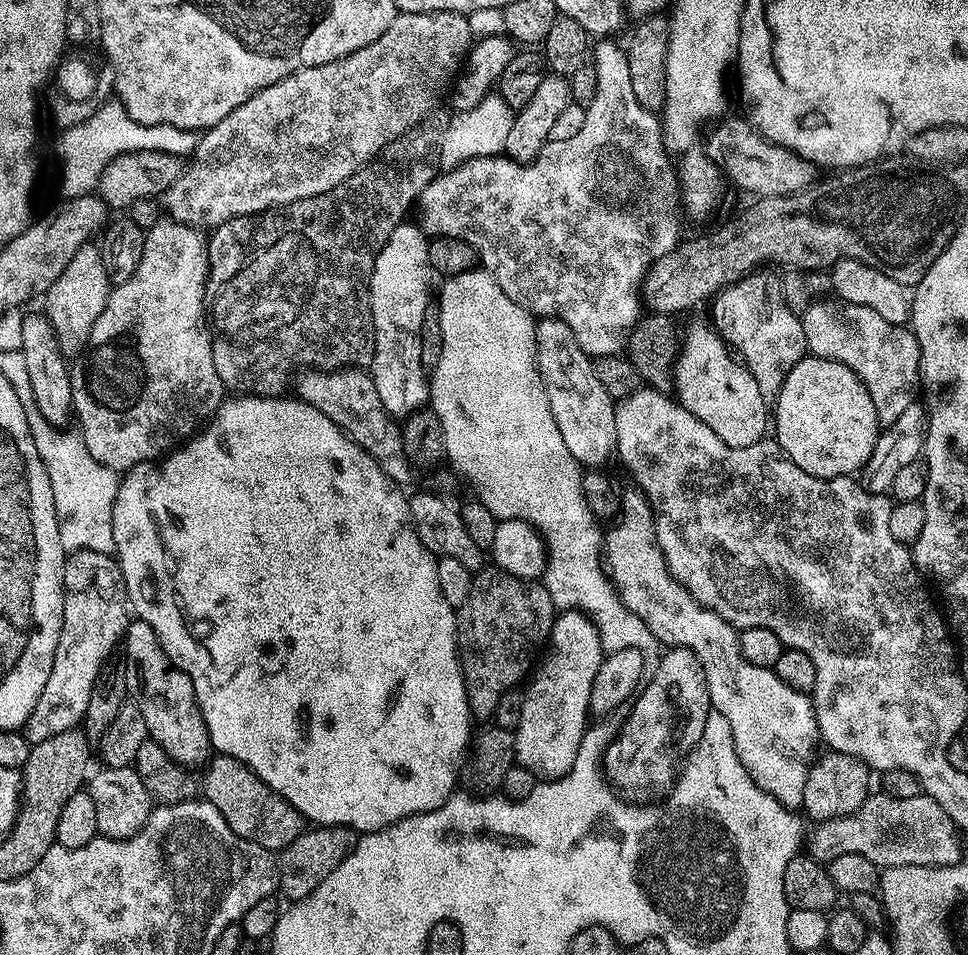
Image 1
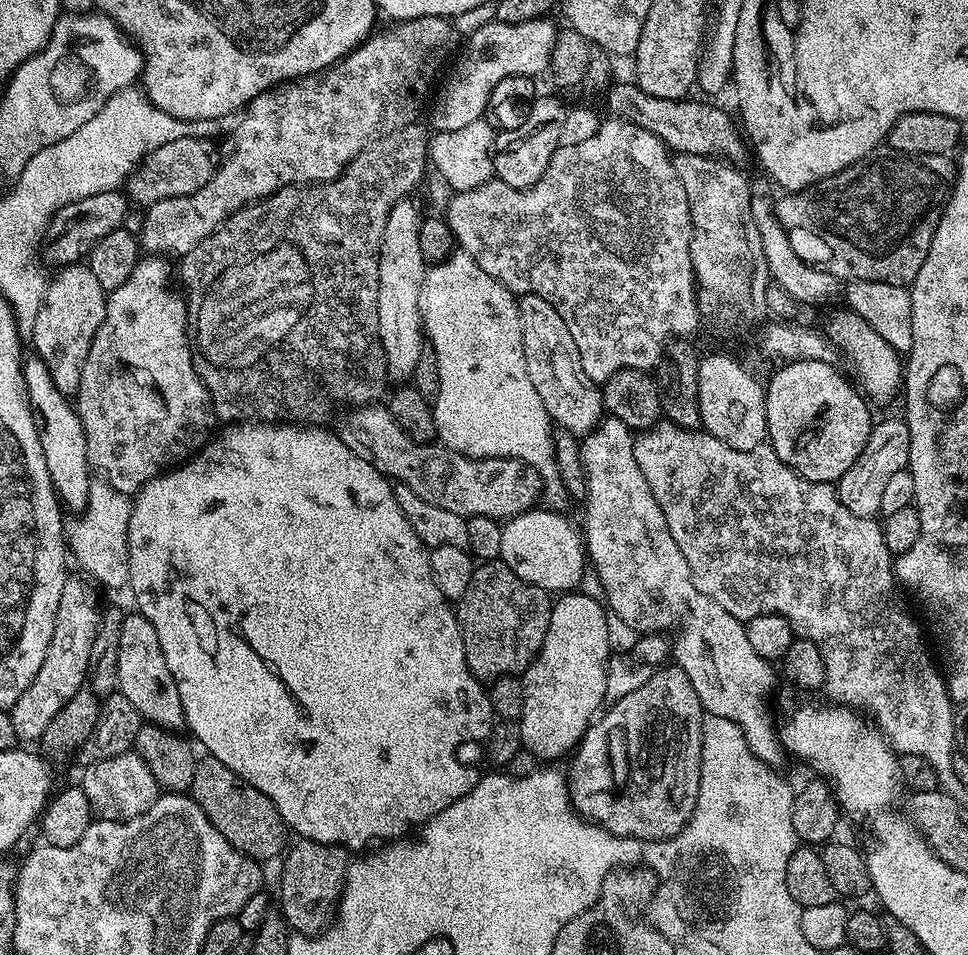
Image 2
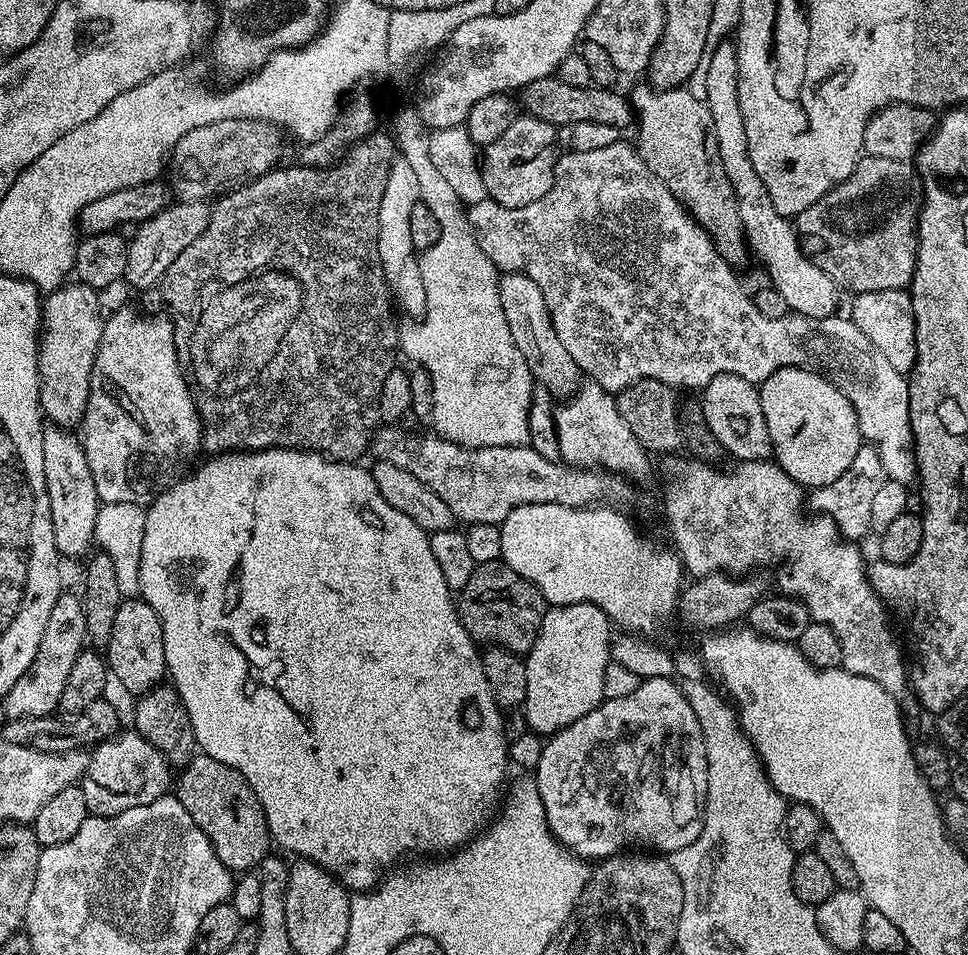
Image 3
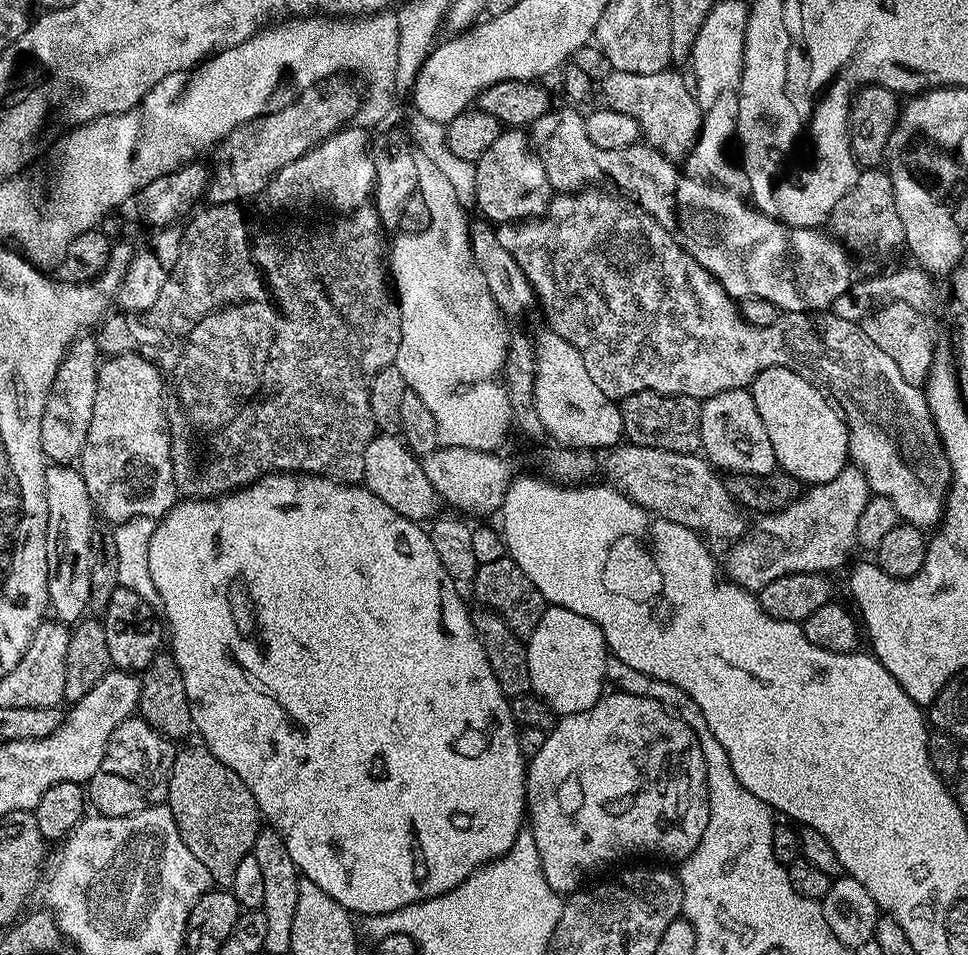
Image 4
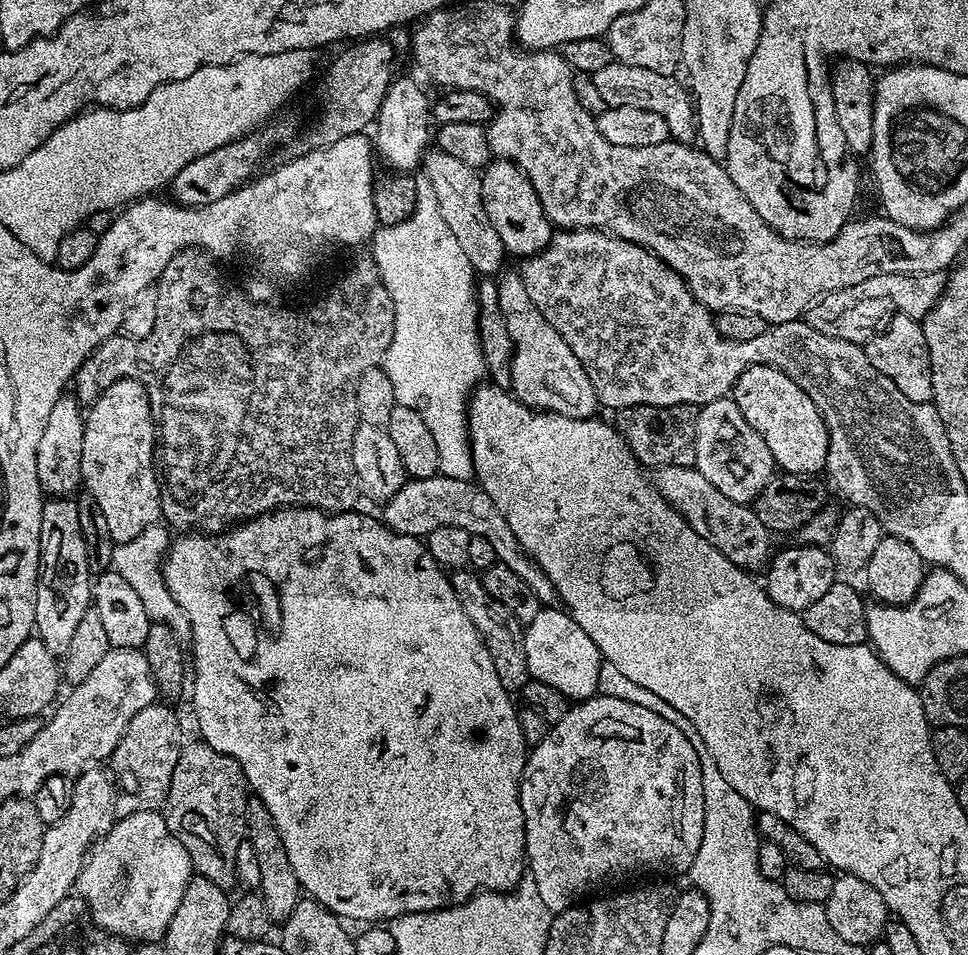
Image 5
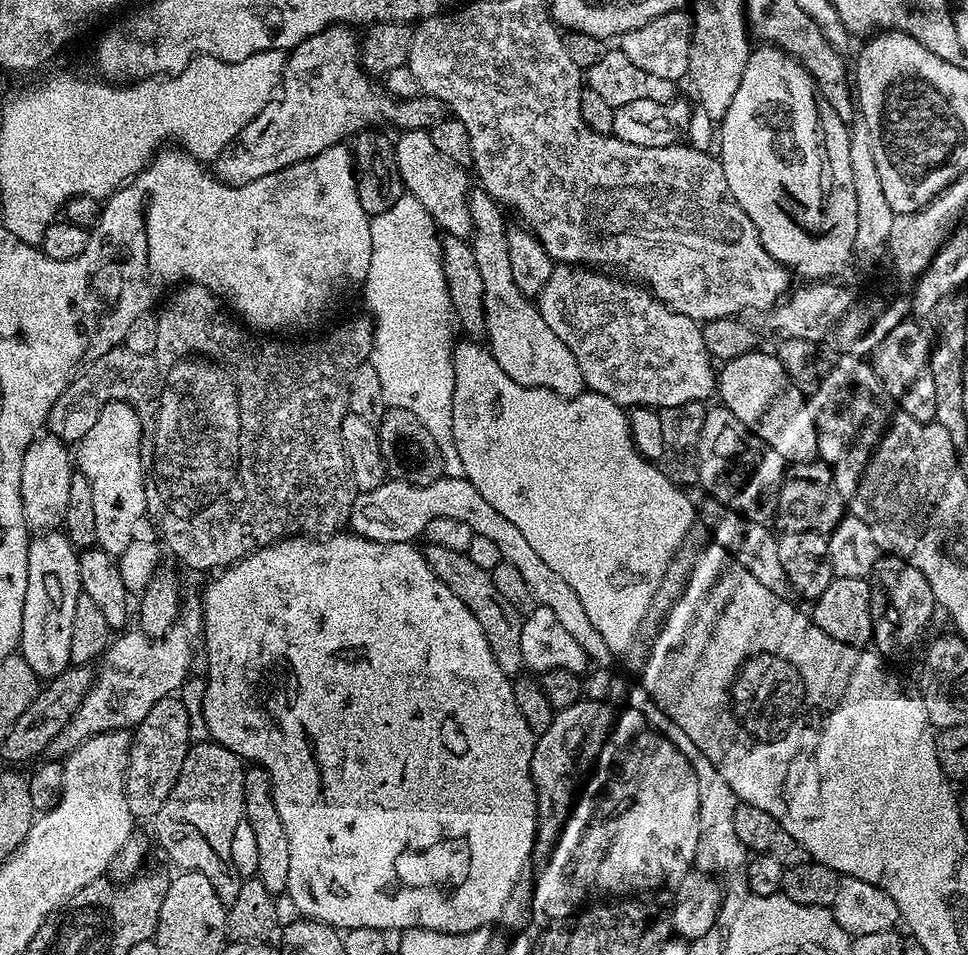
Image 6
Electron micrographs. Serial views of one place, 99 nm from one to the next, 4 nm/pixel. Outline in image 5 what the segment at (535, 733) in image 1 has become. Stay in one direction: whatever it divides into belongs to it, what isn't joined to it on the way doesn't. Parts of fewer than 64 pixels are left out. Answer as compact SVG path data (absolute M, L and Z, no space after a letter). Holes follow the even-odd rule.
M560 606L541 607L540 613L524 629L526 663L531 679L554 686L570 702L588 700L597 695L602 657L598 646L574 618Z

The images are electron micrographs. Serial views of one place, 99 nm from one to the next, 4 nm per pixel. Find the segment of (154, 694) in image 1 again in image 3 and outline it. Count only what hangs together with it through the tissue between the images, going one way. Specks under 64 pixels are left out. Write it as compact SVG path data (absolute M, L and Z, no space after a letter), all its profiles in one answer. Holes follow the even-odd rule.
M128 598L118 606L118 614L114 614L114 630L110 630L110 642L106 649L106 663L111 675L128 692L143 694L151 692L166 676L166 654L164 653L164 639L162 638L162 622L158 614L150 605L139 598Z

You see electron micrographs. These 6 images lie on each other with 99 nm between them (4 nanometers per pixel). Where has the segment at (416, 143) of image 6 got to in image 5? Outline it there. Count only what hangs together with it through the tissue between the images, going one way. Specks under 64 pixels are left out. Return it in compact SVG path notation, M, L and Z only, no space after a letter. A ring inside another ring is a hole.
M430 148L424 153L421 169L432 182L437 208L463 249L473 271L482 276L497 275L503 269L502 262L506 259L507 252L502 238L498 235L498 230L491 225L485 206L482 204L479 171L437 148Z

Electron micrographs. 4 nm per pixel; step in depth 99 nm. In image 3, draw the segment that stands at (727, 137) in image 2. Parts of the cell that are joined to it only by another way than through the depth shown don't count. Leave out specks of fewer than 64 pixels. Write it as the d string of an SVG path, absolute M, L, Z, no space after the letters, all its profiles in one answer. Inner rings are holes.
M555 74L551 76L547 76L546 78L538 78L534 82L530 82L529 84L525 84L522 89L522 95L524 95L524 104L522 100L522 108L525 113L529 116L533 116L534 118L542 118L542 122L550 122L551 124L557 125L557 126L571 126L573 124L577 124L578 122L606 122L608 126L614 126L618 130L624 130L624 127L627 126L628 123L633 123L634 120L634 113L632 110L632 106L629 100L629 97L627 95L619 96L618 93L616 93L616 90L613 90L612 88L598 88L598 87L591 87L591 88L583 88L582 86L566 86L566 82L562 82L559 80Z

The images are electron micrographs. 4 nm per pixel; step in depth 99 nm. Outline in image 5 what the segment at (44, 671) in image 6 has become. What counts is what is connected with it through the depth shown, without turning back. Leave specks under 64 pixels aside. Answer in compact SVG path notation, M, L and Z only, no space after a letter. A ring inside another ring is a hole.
M48 498L42 510L40 531L40 577L36 583L35 635L53 654L62 654L70 646L70 637L78 627L82 614L93 603L93 573L88 571L86 542L82 542L82 526L78 526L75 499Z

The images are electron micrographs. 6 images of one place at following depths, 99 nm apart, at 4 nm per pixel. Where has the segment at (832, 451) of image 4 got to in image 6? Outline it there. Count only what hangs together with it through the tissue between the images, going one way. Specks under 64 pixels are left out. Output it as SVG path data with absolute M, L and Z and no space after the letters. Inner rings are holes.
M757 350L742 354L733 360L723 361L718 372L719 396L719 403L728 408L730 414L734 414L734 418L738 418L738 422L742 422L742 426L746 426L758 438L762 438L762 442L766 442L766 446L778 450L778 454L785 462L806 464L817 455L816 423L812 417L812 411L808 408L800 387L791 380L788 372L782 366L779 355L772 353L771 356L768 352Z

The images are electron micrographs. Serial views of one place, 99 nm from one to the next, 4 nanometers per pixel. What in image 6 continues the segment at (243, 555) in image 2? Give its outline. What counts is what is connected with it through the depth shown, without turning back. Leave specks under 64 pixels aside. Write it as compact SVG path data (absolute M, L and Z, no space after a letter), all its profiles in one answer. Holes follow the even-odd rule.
M333 534L333 535L331 535L331 536L329 536L329 537L327 537L327 538L309 538L309 537L307 537L307 536L301 536L301 535L299 535L299 536L289 536L289 537L287 537L287 538L285 538L285 539L283 539L283 540L277 540L277 541L276 541L276 543L274 543L274 544L267 544L267 545L266 545L266 546L265 546L265 548L257 548L257 549L256 549L256 551L254 551L254 552L250 552L250 553L247 553L247 554L245 554L245 556L244 556L244 557L242 557L242 559L241 559L241 560L238 560L238 561L236 561L236 563L234 563L234 564L229 564L229 565L228 565L228 567L227 567L227 568L225 568L225 569L223 569L223 571L221 571L221 572L220 572L220 573L219 573L219 574L216 574L216 575L213 575L213 576L212 576L212 577L211 577L211 579L212 579L212 578L213 578L213 580L212 580L212 581L210 581L210 582L209 582L209 584L208 584L208 585L206 585L206 586L205 586L205 588L204 588L204 600L203 600L203 599L202 599L202 641L203 641L203 640L204 640L204 648L205 648L205 650L206 650L206 651L208 651L208 672L206 672L206 679L207 679L207 684L206 684L206 686L205 686L205 694L204 694L204 716L205 716L205 722L206 722L206 726L207 726L207 727L208 727L208 735L209 735L209 737L211 737L211 739L212 739L212 740L213 740L213 741L215 741L215 742L216 742L216 743L218 743L218 744L220 744L220 745L222 745L222 747L225 747L225 748L226 748L226 750L230 750L230 751L232 751L232 752L233 752L233 753L234 753L234 754L236 754L236 755L237 755L237 756L238 756L238 757L240 757L240 758L241 758L241 760L243 760L243 761L244 761L244 762L247 762L247 763L248 763L248 764L249 764L249 765L252 765L252 766L259 766L259 767L262 767L262 768L264 768L264 769L265 769L265 770L266 770L266 771L267 771L267 772L268 772L268 777L269 777L269 778L270 778L270 782L271 782L271 783L272 783L272 797L273 797L273 798L274 798L274 806L278 806L278 818L282 818L282 830L286 830L286 842L290 842L290 878L289 878L289 879L288 879L288 887L287 887L287 889L286 889L286 896L289 896L289 898L290 898L290 899L292 899L292 904L293 904L293 906L294 906L294 907L296 907L296 908L297 908L297 910L298 910L298 911L300 911L300 912L297 912L297 913L299 913L299 915L300 915L300 916L301 916L301 917L304 917L304 918L307 918L307 919L310 919L310 920L320 920L320 921L321 921L321 922L322 922L322 923L324 923L324 924L329 924L329 926L331 926L331 928L335 928L335 929L337 929L337 930L347 930L347 929L350 929L350 928L376 928L376 929L377 929L377 930L378 930L378 931L379 931L379 932L383 932L383 933L385 933L385 934L399 934L399 933L401 933L401 932L403 932L403 931L404 931L404 929L406 929L406 928L425 928L425 929L426 929L426 930L438 930L438 931L439 931L439 932L448 932L448 933L449 933L449 934L450 934L450 935L452 935L452 936L456 936L456 935L457 935L457 934L459 934L459 933L460 933L460 932L473 932L473 931L474 931L474 930L478 930L478 929L479 929L479 928L486 928L486 927L489 927L489 926L497 926L497 925L496 925L496 924L501 924L501 926L502 926L502 927L504 927L504 928L516 928L516 927L518 927L518 926L519 926L519 924L520 924L520 923L522 923L522 922L523 922L523 920L524 920L524 919L526 919L526 918L527 918L527 916L528 916L528 908L529 908L529 912L530 912L530 905L531 905L531 904L532 904L532 890L533 890L533 887L534 887L534 869L533 869L533 867L532 867L532 851L533 851L533 850L534 850L534 846L535 846L535 845L536 845L536 787L535 787L535 786L534 786L534 782L533 782L533 781L532 781L532 759L533 759L533 758L534 758L534 746L535 746L535 745L536 745L536 735L534 735L534 733L532 733L532 731L531 731L531 730L530 730L530 726L526 726L526 718L522 718L522 713L521 713L521 712L520 712L520 711L518 711L518 706L517 706L517 704L516 704L516 703L514 703L514 694L513 694L513 693L512 693L512 680L511 680L511 679L510 679L510 677L509 677L509 676L508 676L508 675L506 675L506 674L505 674L505 673L503 673L503 672L502 672L502 669L501 669L501 667L499 667L499 666L498 666L498 663L496 663L496 662L495 662L495 660L494 660L494 657L493 657L493 655L492 655L492 654L491 654L491 652L490 652L490 646L488 646L488 645L487 645L487 642L486 642L486 635L484 635L484 634L483 634L483 632L482 632L482 626L480 626L480 625L479 625L479 622L478 622L478 620L477 620L477 619L476 619L476 618L474 618L474 614L472 614L472 613L471 613L471 610L470 610L470 609L468 609L468 608L467 608L467 606L466 606L466 605L463 605L463 604L462 604L462 601L461 601L461 599L459 599L459 598L456 598L456 597L455 597L455 596L454 596L454 593L453 593L453 591L451 591L451 590L450 590L450 589L449 589L449 587L447 587L447 586L446 586L446 585L445 585L445 583L444 583L444 582L440 582L440 581L439 581L439 579L438 579L438 578L437 578L437 577L436 577L436 576L435 576L435 574L434 574L434 572L433 572L433 571L432 571L432 570L431 570L431 568L430 568L430 566L429 566L429 565L428 565L428 564L427 564L427 560L426 560L426 558L425 558L425 557L424 557L424 554L423 554L423 551L421 551L421 549L420 549L420 548L419 548L419 547L418 547L418 548L417 548L417 549L416 549L416 548L415 548L415 547L416 547L416 546L417 546L417 545L416 545L416 544L415 544L415 543L412 543L412 542L409 542L409 543L406 543L406 544L403 544L403 543L402 543L402 542L374 542L374 541L373 541L373 540L367 540L367 539L366 539L366 538L362 538L362 537L361 537L361 536L358 536L358 535L355 535L355 534L347 534L347 535L348 535L348 536L344 536L344 535L345 535L345 534Z

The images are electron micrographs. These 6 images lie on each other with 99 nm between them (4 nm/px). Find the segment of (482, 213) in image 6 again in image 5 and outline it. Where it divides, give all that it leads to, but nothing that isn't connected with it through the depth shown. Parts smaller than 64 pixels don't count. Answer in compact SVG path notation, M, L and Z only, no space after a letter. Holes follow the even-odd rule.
M519 271L507 272L499 277L497 288L498 303L505 316L509 336L513 340L511 391L528 408L557 412L583 420L595 417L598 401L594 386L590 386L590 378L586 378L586 370L582 370L582 362L574 358L574 350L566 346L566 338L562 338L562 334L558 334L558 330L554 330L554 326L550 326L550 322L542 318Z

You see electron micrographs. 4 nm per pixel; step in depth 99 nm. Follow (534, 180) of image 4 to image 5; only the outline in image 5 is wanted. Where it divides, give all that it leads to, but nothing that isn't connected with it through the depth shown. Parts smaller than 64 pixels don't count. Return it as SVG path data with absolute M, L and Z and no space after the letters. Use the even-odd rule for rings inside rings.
M503 158L491 161L479 173L482 190L482 204L491 225L498 230L498 235L505 244L505 250L513 256L527 258L537 256L547 244L552 243L554 226L548 221L547 214L542 210L538 194L534 186L524 176L517 164Z

